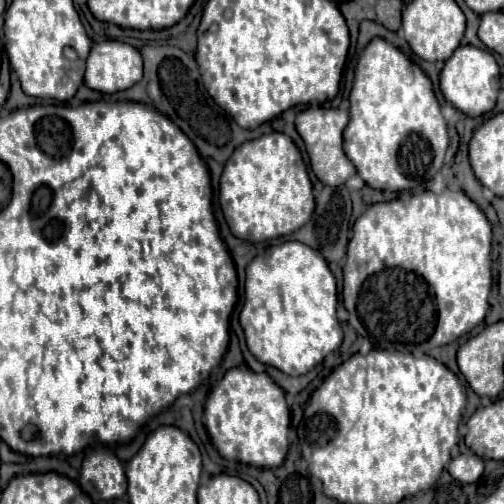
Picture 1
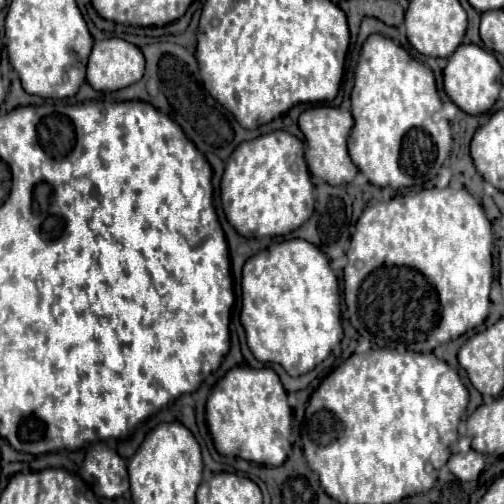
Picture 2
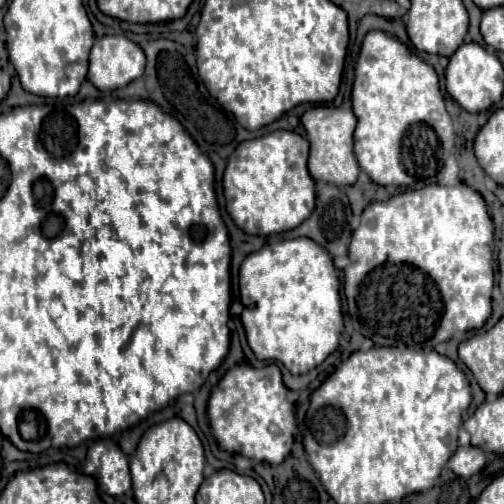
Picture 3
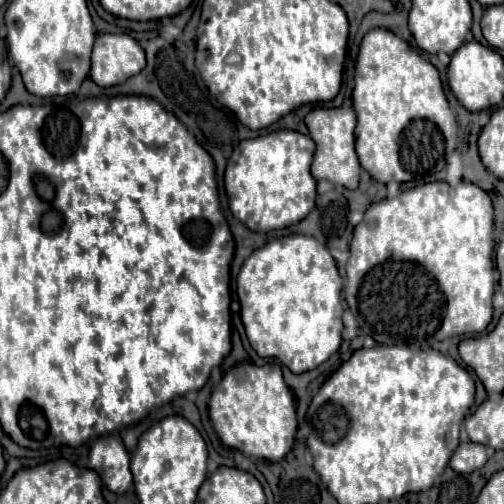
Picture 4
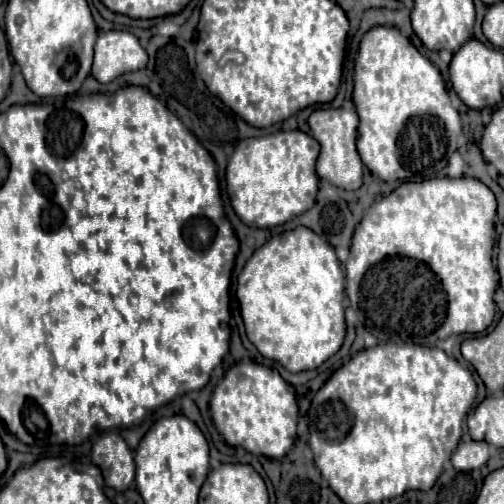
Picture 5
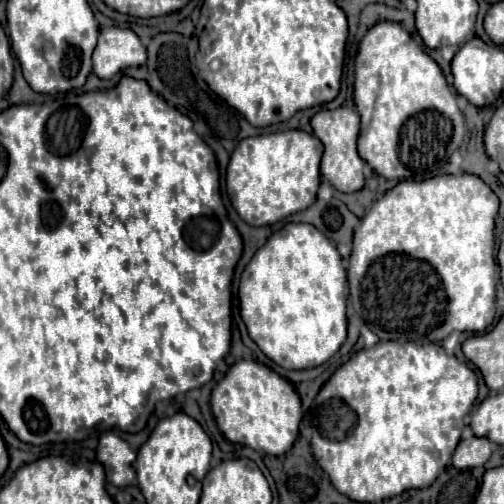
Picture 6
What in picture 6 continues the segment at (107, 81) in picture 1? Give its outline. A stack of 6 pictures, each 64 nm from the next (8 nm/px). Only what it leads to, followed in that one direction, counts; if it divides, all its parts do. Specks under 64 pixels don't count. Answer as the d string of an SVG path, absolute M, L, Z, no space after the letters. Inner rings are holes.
M104 28L98 36L98 46L94 50L94 74L108 80L122 72L124 68L144 66L146 48L140 38L128 28Z

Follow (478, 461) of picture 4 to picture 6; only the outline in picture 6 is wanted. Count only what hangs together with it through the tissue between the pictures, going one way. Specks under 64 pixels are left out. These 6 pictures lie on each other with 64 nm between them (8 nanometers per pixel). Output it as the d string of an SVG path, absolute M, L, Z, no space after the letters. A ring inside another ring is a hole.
M470 436L466 440L460 440L460 444L452 456L452 464L454 464L454 468L460 468L460 470L484 466L488 462L490 454L492 454L492 444L488 438Z

